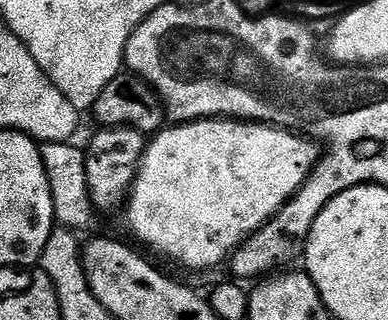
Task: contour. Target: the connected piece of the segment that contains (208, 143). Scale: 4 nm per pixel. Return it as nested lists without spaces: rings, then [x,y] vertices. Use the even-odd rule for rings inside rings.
[[[216,117],[168,126],[148,142],[147,152],[139,163],[135,185],[125,204],[127,227],[136,244],[144,243],[183,267],[207,271],[222,263],[224,266],[256,231],[272,222],[276,213],[298,194],[320,158],[318,142],[302,133],[265,123]]]

